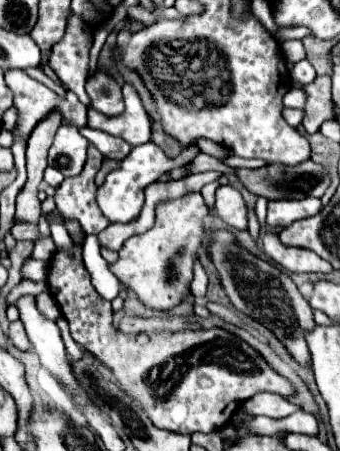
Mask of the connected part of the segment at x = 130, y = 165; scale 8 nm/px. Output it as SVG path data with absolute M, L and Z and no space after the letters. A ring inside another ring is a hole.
M149 141L145 145L135 147L127 155L127 159L123 159L121 165L105 177L105 183L97 189L97 205L99 205L101 213L111 223L131 223L131 221L135 221L139 217L143 201L145 201L145 195L143 195L145 187L151 185L153 181L157 181L161 175L165 175L167 171L171 171L175 167L181 167L179 157L167 159L165 153L155 143Z

